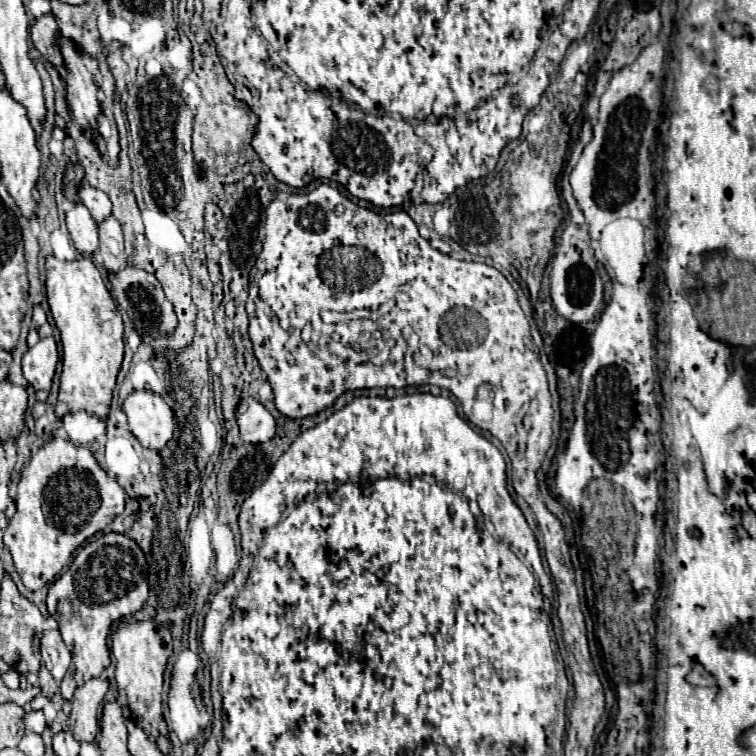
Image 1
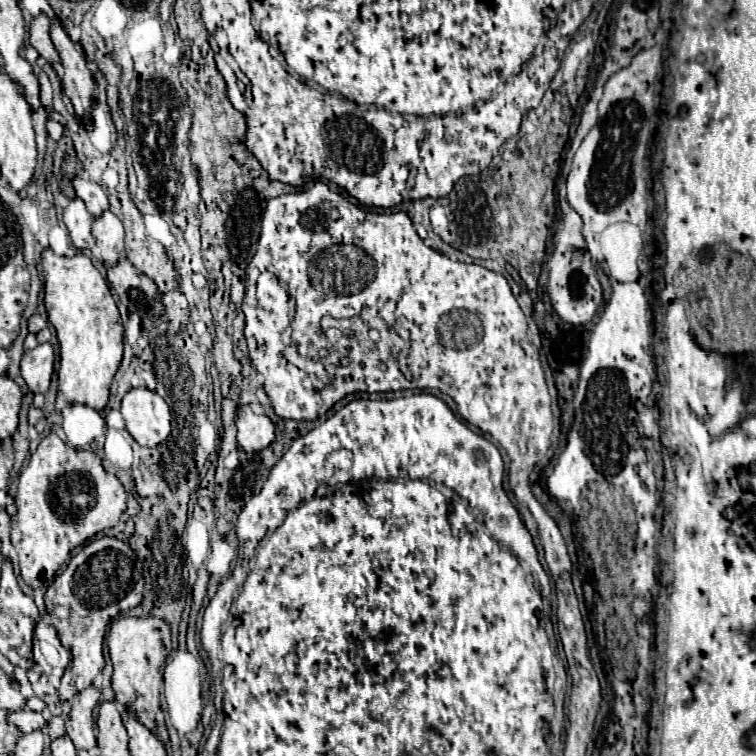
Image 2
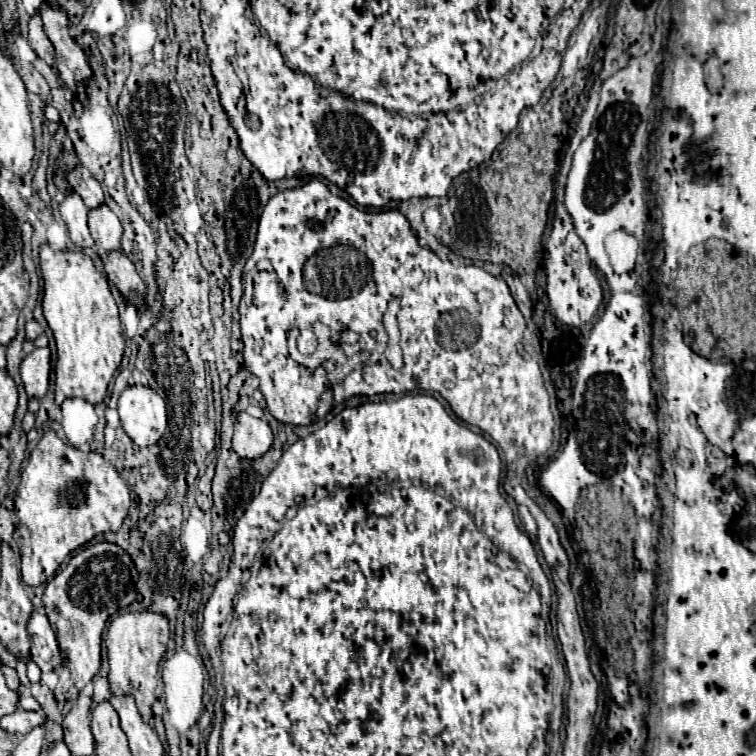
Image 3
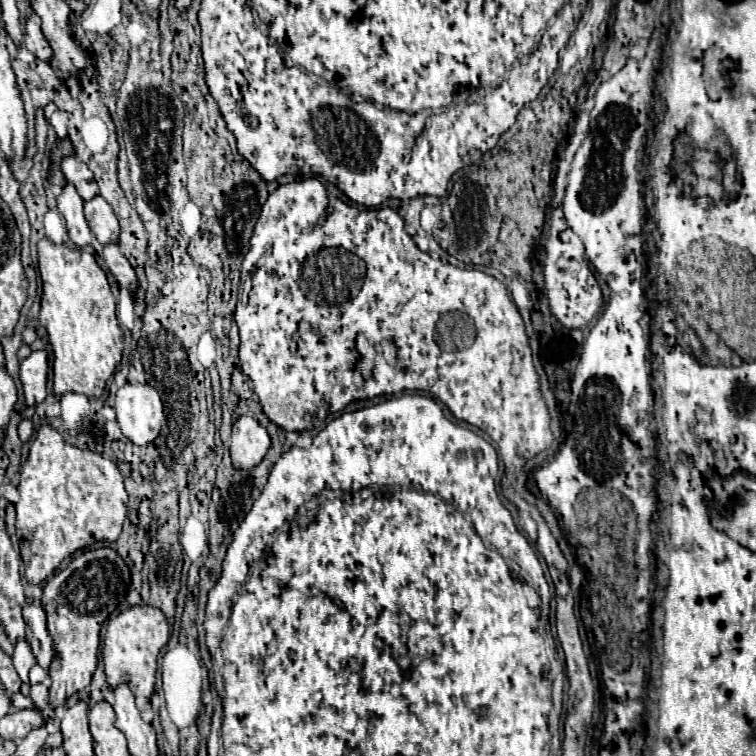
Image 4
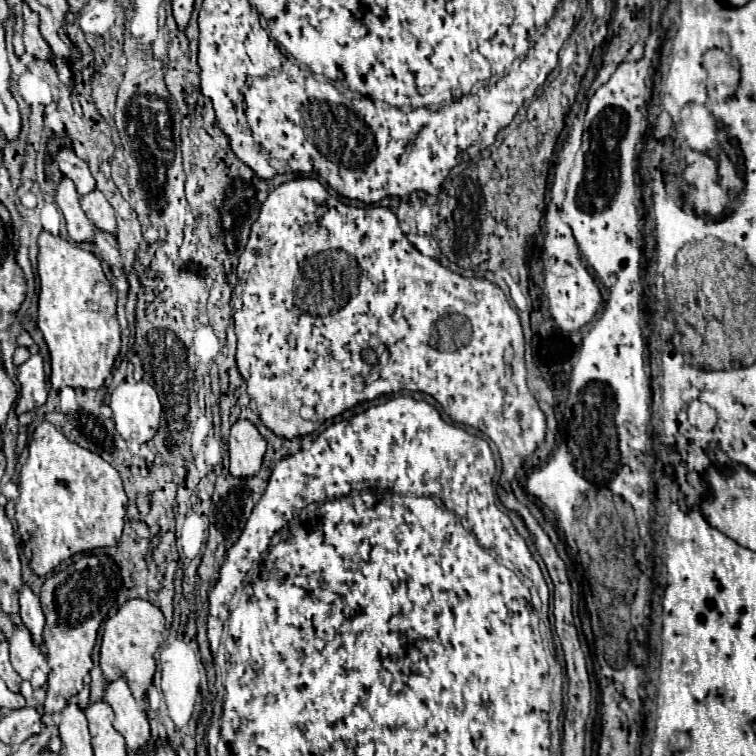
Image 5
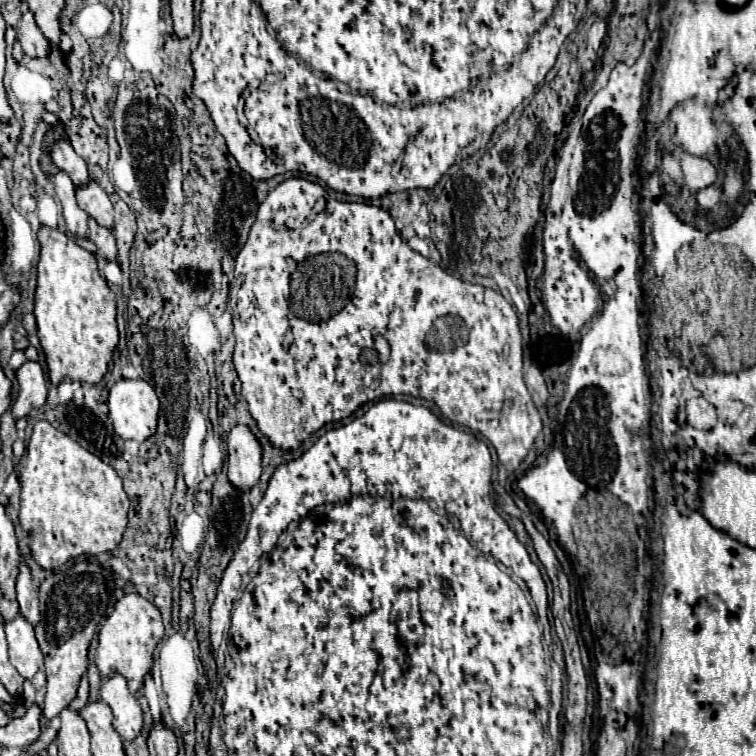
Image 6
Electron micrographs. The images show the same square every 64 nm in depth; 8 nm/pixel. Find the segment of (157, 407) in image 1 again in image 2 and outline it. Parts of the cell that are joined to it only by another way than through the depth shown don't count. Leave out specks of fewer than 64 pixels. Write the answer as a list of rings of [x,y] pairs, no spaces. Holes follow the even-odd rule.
[[[134,388],[122,398],[122,416],[140,446],[154,448],[170,436],[170,408],[148,388]]]

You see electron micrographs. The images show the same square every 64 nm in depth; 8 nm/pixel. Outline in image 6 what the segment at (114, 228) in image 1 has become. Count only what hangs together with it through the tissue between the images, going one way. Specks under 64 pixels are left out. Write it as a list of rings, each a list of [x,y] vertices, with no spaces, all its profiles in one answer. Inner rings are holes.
[[[90,182],[86,188],[78,188],[76,198],[78,198],[78,206],[82,206],[82,210],[86,210],[90,218],[94,218],[104,228],[112,228],[114,224],[112,202],[96,182]]]

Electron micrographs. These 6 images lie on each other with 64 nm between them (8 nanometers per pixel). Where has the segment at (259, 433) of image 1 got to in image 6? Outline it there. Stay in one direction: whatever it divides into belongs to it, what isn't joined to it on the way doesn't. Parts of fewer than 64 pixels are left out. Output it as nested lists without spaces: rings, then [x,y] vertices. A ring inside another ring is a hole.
[[[238,424],[228,434],[228,478],[240,490],[250,490],[260,478],[262,444],[256,434]]]

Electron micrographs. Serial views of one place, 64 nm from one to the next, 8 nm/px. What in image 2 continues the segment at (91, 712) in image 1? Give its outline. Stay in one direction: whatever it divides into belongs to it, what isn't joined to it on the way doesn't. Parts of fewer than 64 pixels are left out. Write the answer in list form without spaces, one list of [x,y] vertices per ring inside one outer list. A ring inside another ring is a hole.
[[[90,684],[76,694],[72,702],[72,712],[66,716],[66,734],[72,738],[78,750],[96,746],[94,736],[94,708],[100,702],[100,688]]]

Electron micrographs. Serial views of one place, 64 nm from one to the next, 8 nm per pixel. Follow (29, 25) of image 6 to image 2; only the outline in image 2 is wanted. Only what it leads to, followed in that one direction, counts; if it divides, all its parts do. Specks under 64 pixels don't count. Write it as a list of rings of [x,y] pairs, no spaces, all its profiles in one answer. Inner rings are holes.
[[[40,14],[32,20],[30,24],[30,44],[40,52],[42,58],[46,58],[48,62],[56,64],[58,62],[58,52],[50,40],[50,18],[46,14]]]

